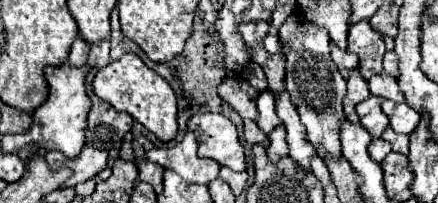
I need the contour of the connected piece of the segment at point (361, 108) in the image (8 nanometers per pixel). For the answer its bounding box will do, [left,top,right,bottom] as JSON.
[356,97,388,137]

